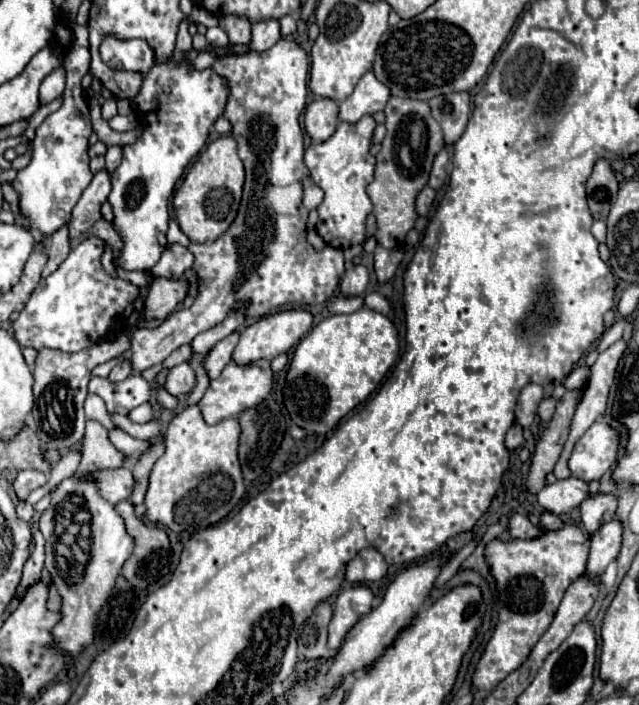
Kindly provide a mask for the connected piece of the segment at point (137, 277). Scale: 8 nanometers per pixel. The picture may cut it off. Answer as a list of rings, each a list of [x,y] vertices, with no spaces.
[[[117,269],[117,273],[119,273],[121,279],[133,283],[133,285],[139,287],[139,289],[143,289],[145,285],[149,285],[149,281],[151,281],[149,273],[143,273],[143,275],[141,275],[141,273],[135,273],[135,271],[123,271],[123,269]]]

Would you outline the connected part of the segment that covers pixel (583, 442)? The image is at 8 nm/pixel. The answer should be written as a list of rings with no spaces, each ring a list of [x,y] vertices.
[[[603,421],[593,423],[585,437],[581,437],[575,443],[575,449],[569,457],[569,471],[571,477],[577,477],[585,483],[599,481],[605,471],[611,469],[611,465],[617,459],[617,447],[619,447],[619,435]]]

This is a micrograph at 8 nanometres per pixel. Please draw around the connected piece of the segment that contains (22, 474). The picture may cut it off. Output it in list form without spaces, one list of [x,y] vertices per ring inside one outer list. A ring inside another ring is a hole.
[[[19,471],[19,475],[13,481],[13,489],[21,501],[27,499],[27,495],[33,489],[39,489],[47,483],[47,477],[41,471]]]

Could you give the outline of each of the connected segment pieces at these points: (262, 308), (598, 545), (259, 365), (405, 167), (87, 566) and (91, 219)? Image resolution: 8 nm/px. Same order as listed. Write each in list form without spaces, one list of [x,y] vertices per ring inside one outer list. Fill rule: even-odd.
[[[279,39],[275,47],[263,53],[245,53],[245,55],[225,55],[217,57],[213,71],[227,79],[229,85],[229,97],[227,105],[223,109],[223,117],[233,125],[233,139],[237,141],[239,157],[245,165],[245,185],[243,185],[243,197],[237,211],[237,217],[229,225],[229,229],[211,243],[191,243],[187,249],[193,253],[193,271],[197,275],[195,279],[195,303],[189,309],[173,311],[159,327],[153,329],[139,329],[131,337],[131,351],[133,351],[133,371],[141,373],[147,367],[153,367],[161,361],[165,361],[171,351],[175,351],[181,345],[189,345],[197,333],[203,333],[223,319],[231,315],[235,305],[245,303],[245,315],[247,317],[265,317],[273,311],[285,307],[285,305],[321,305],[325,303],[339,285],[341,273],[343,273],[343,251],[333,249],[331,253],[317,253],[307,243],[305,223],[307,213],[321,205],[323,191],[311,181],[309,169],[303,163],[303,131],[299,125],[299,115],[305,109],[307,101],[307,73],[309,73],[309,61],[305,49],[297,41]],[[291,183],[303,185],[303,203],[299,215],[277,215],[269,213],[267,205],[267,189],[279,187],[279,185],[291,185]]]
[[[613,519],[605,527],[601,527],[601,531],[597,531],[597,535],[593,535],[589,561],[587,561],[587,567],[585,567],[585,573],[583,573],[585,577],[589,577],[593,581],[601,579],[607,565],[619,555],[621,533],[623,533],[621,523],[617,519]]]
[[[261,359],[261,361],[245,365],[245,367],[237,367],[235,363],[229,363],[223,369],[223,373],[209,383],[209,389],[205,391],[203,399],[199,401],[201,415],[203,415],[205,423],[209,423],[209,425],[213,425],[221,419],[227,419],[227,417],[237,417],[241,411],[261,403],[261,399],[265,399],[269,395],[271,387],[273,387],[273,371],[269,367],[269,361]]]
[[[391,97],[383,113],[387,133],[381,143],[381,151],[377,153],[375,179],[367,185],[367,195],[377,219],[375,239],[381,247],[393,249],[397,247],[397,239],[403,239],[415,225],[415,197],[427,185],[431,163],[445,143],[441,139],[441,127],[437,127],[437,121],[429,115],[429,105],[425,101]]]
[[[87,421],[85,437],[79,443],[81,463],[73,477],[57,485],[49,509],[41,515],[41,533],[47,539],[45,567],[51,573],[51,581],[57,585],[63,597],[63,619],[53,629],[59,649],[67,655],[77,655],[93,641],[97,613],[113,591],[115,579],[121,573],[125,559],[133,551],[133,539],[125,531],[123,519],[115,507],[101,499],[91,475],[97,469],[117,469],[125,465],[123,455],[109,445],[107,429],[97,421]]]
[[[101,169],[89,187],[83,191],[81,199],[73,207],[73,217],[69,221],[69,239],[77,241],[83,231],[89,231],[91,225],[101,219],[101,203],[111,191],[111,175],[107,169]]]

